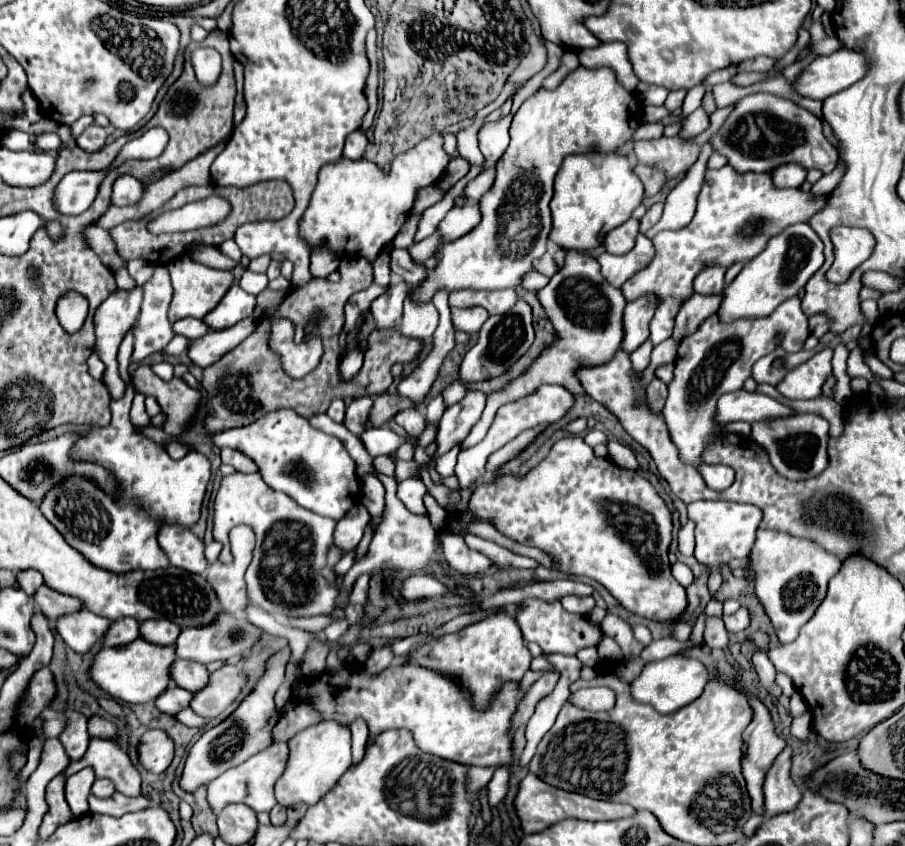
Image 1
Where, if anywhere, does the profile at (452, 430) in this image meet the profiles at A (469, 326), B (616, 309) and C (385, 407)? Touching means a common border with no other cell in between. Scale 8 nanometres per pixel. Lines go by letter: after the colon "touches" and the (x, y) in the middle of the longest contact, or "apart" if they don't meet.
A: apart
B: touches (477, 421)
C: apart

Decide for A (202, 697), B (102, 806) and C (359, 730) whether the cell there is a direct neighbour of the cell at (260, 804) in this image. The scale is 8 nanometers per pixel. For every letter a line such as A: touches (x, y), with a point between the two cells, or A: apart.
A: apart
B: apart
C: apart

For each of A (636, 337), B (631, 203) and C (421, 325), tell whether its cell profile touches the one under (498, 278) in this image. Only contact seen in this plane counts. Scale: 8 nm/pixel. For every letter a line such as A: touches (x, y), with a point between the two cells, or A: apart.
A: apart
B: touches (554, 180)
C: touches (418, 300)

